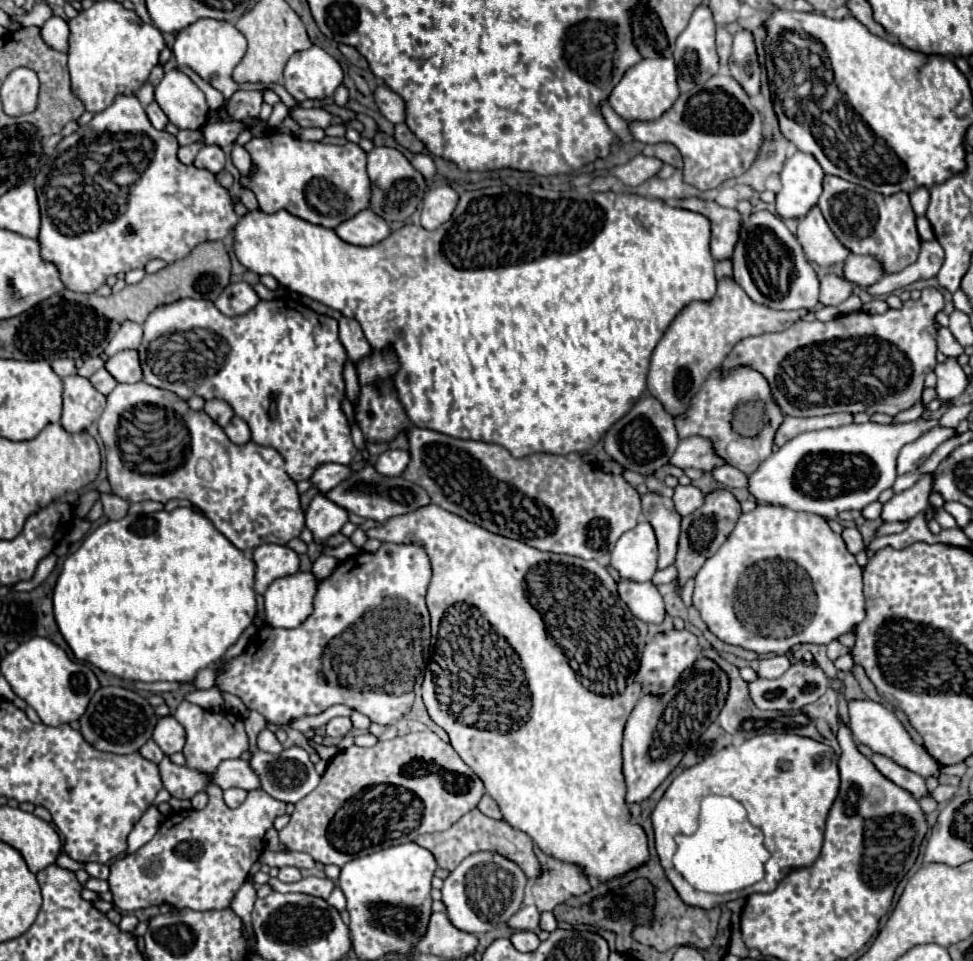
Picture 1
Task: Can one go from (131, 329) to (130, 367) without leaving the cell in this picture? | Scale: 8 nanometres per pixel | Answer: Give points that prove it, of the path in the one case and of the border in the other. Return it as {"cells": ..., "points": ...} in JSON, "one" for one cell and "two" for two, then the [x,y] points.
{"cells":"two","points":[[106,357],[110,357],[114,354],[120,353],[122,350],[137,349]]}

